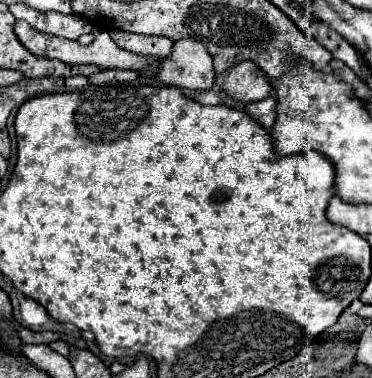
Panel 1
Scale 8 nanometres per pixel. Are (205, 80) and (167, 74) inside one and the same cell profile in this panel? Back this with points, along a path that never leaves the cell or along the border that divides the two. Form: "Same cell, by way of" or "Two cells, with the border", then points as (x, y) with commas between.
Same cell, by way of (186, 80)

